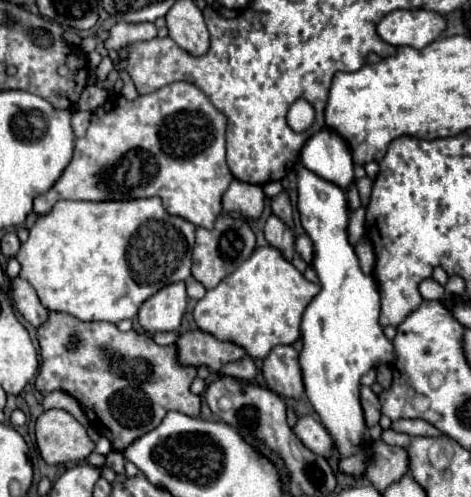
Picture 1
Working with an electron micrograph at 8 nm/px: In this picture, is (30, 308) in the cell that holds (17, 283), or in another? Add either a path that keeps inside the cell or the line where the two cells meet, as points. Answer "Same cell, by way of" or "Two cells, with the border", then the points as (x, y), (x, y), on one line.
Same cell, by way of (30, 302)

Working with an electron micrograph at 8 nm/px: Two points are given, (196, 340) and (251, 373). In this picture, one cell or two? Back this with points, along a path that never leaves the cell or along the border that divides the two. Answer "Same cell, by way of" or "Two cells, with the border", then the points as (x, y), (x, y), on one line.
Two cells, with the border (219, 375), (219, 371), (227, 363), (238, 361), (239, 359), (242, 359), (246, 354)

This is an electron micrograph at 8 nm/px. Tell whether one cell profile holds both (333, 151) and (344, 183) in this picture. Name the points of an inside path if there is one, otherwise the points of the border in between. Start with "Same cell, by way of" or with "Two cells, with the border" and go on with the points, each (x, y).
Same cell, by way of (344, 166)

